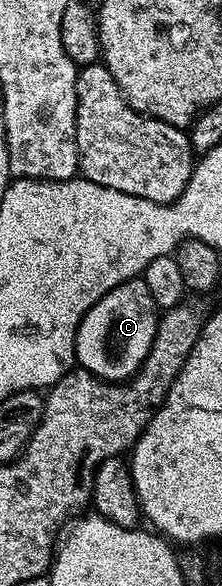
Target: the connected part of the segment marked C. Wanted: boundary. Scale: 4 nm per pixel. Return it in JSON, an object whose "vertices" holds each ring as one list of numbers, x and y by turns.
{"vertices":[[143,279,123,281,118,287,109,289,108,294,98,299,80,320,75,364,109,383,123,383,135,377,150,355,160,319,161,314,147,283]]}

